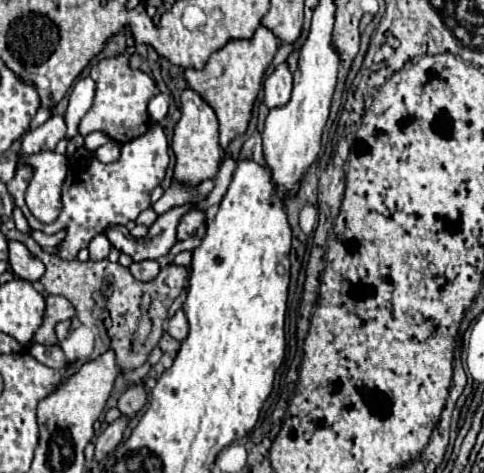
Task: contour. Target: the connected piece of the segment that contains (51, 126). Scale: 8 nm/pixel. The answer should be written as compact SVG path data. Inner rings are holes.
M54 115L50 117L50 121L46 121L44 125L40 125L38 129L30 129L24 137L22 137L22 151L20 151L20 159L38 153L38 151L46 151L46 149L54 149L58 145L60 139L66 137L66 121L64 115Z

